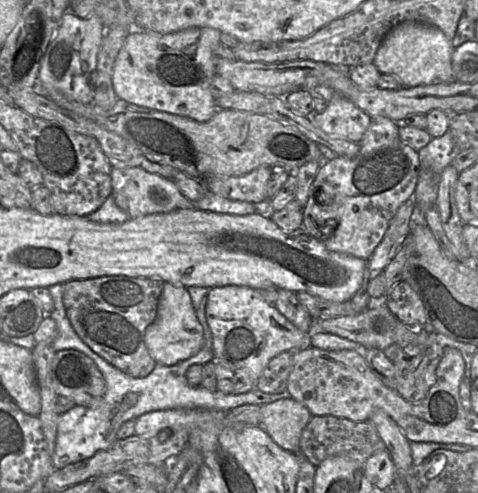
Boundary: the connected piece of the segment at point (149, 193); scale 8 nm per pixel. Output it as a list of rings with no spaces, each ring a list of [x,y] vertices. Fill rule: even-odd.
[[[139,167],[112,168],[110,176],[113,191],[123,194],[127,199],[129,218],[168,213],[176,209],[195,208],[194,204],[180,192],[172,179],[149,173]]]

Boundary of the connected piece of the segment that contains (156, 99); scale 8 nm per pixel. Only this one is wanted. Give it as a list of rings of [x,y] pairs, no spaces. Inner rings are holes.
[[[211,27],[167,34],[132,29],[113,66],[112,84],[117,97],[148,109],[208,121],[217,111],[210,86],[216,74],[214,50],[221,43],[220,36],[221,32]]]

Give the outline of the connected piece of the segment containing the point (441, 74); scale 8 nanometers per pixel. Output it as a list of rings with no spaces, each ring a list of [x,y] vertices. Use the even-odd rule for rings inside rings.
[[[406,20],[395,25],[386,34],[373,63],[381,73],[396,76],[402,87],[452,83],[455,81],[452,70],[453,51],[451,40],[438,27]]]

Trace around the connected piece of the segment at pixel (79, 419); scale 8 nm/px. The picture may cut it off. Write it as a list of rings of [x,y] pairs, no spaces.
[[[55,284],[49,288],[54,307],[49,315],[57,326],[58,335],[51,345],[55,352],[73,349],[88,356],[103,375],[106,383],[106,391],[100,401],[90,407],[74,406],[68,412],[59,416],[57,423],[57,435],[53,465],[56,470],[61,470],[71,464],[89,459],[96,453],[109,449],[117,440],[117,432],[122,424],[129,420],[136,420],[143,414],[174,408],[182,409],[208,409],[228,412],[246,404],[264,405],[278,400],[286,399],[289,393],[278,394],[265,393],[257,388],[242,394],[224,394],[219,391],[210,392],[202,387],[189,385],[186,379],[186,371],[192,365],[205,365],[214,361],[212,349],[212,334],[206,321],[205,309],[207,296],[204,296],[196,310],[196,315],[203,325],[204,343],[201,349],[192,357],[173,366],[165,366],[156,363],[152,372],[144,378],[133,378],[119,369],[113,367],[103,358],[93,352],[74,331],[63,304],[63,285]]]

